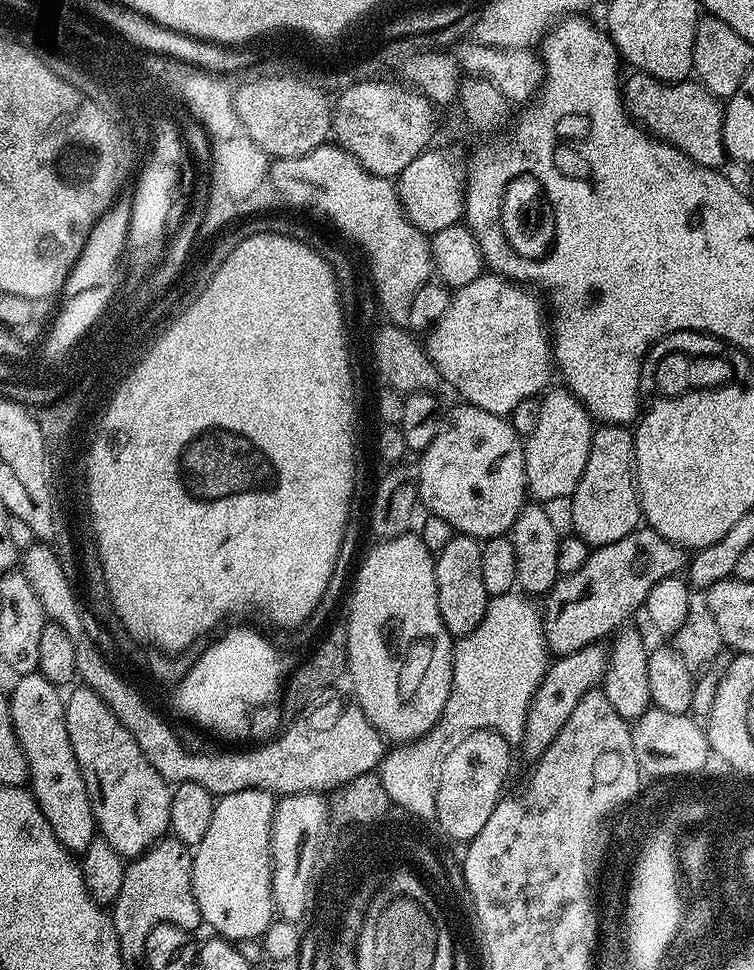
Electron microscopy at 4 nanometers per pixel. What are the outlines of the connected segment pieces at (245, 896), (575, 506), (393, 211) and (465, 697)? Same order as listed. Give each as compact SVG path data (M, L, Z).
M238 790L238 794L226 794L216 800L214 806L214 818L210 818L210 826L206 830L206 838L202 838L200 844L195 845L194 855L192 858L192 885L194 886L194 898L198 902L201 921L205 925L212 927L211 931L215 935L222 936L226 940L260 940L264 932L270 926L274 919L274 909L272 906L272 847L270 838L272 837L272 819L276 809L277 797L266 790Z
M605 424L597 427L592 434L590 458L586 458L586 470L582 470L582 478L570 498L572 504L572 528L575 535L581 536L590 546L599 546L618 542L618 538L626 538L642 520L640 497L636 491L634 465L636 462L636 441L631 427L622 424Z
M325 142L310 150L310 154L302 154L298 158L277 159L270 168L270 183L290 207L309 208L314 215L325 216L342 235L349 236L368 255L368 268L372 271L371 287L379 311L385 312L391 323L408 328L416 295L423 290L428 279L433 279L434 265L429 237L408 221L396 193L395 183L389 177L370 174L346 149L332 142Z
M516 590L498 594L489 599L486 614L482 614L482 622L478 622L473 632L455 641L452 649L450 698L446 698L446 706L438 722L420 740L393 747L380 761L378 775L382 786L385 787L391 803L401 813L417 816L420 820L435 821L436 774L440 770L444 755L452 749L454 741L465 732L477 732L483 728L489 728L492 732L502 734L502 738L506 738L509 744L519 745L524 733L528 707L550 663L548 644L544 641L544 621L537 605L535 608L531 603L535 604L527 595Z

